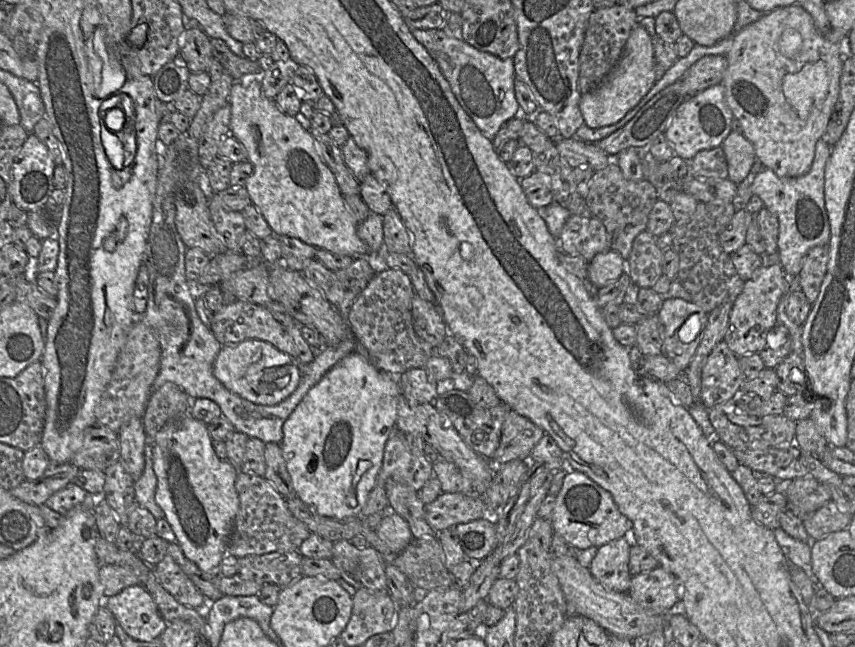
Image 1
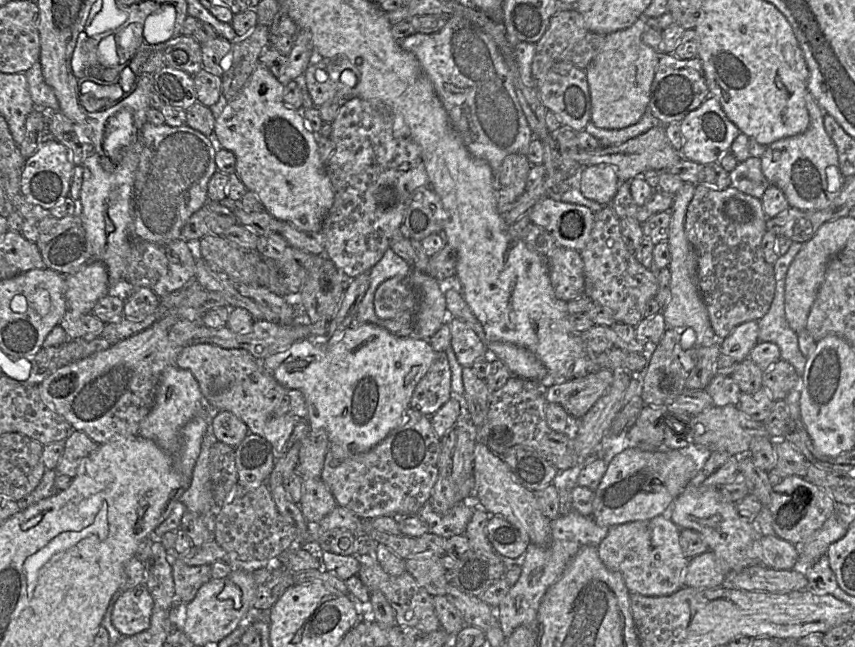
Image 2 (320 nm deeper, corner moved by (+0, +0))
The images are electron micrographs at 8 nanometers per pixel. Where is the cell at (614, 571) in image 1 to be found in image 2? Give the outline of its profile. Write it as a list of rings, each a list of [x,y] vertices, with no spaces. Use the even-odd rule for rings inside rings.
[[[667,514],[649,520],[628,522],[610,527],[598,544],[598,555],[604,565],[619,572],[630,593],[644,596],[669,596],[685,587],[685,572],[689,559],[679,544],[681,529]]]

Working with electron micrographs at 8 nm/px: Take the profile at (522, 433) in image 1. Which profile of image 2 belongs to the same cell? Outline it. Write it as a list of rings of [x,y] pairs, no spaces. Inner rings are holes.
[[[598,369],[583,377],[573,378],[548,387],[548,403],[560,404],[572,418],[580,419],[609,389],[613,371]]]

